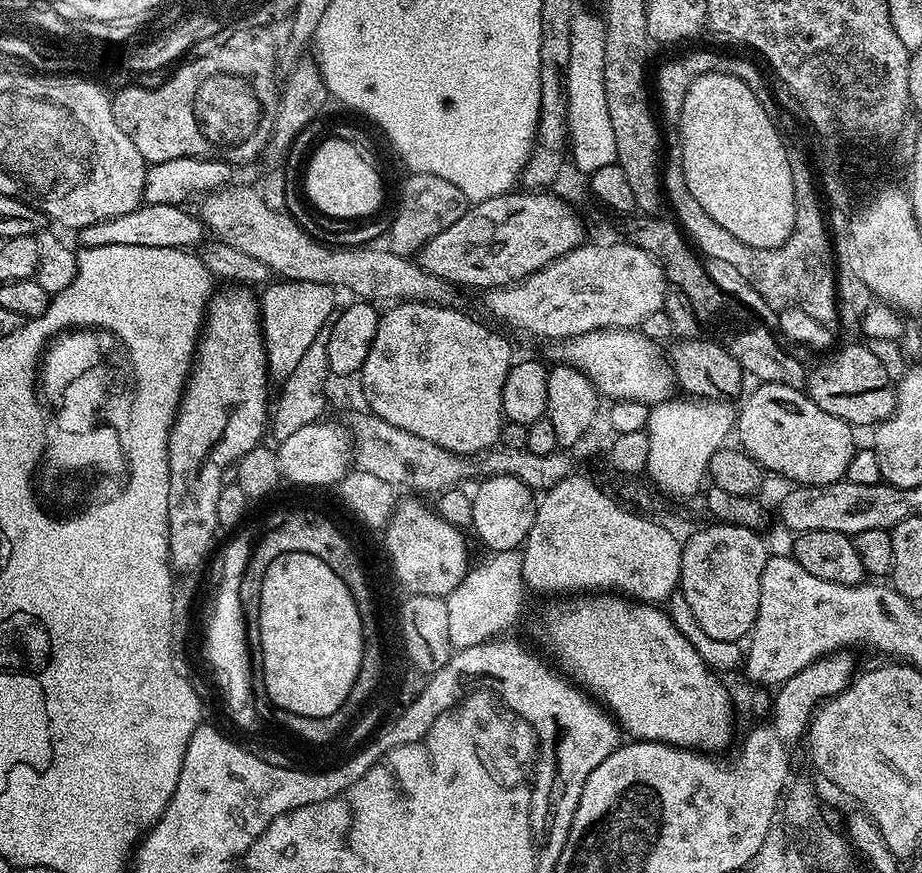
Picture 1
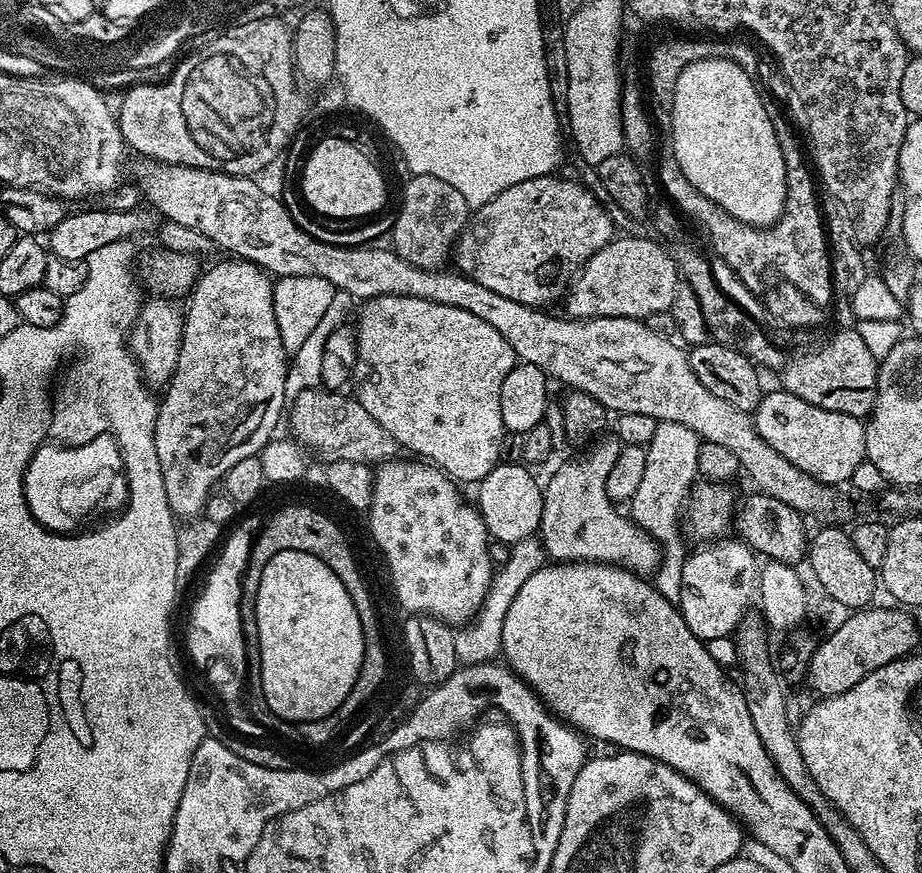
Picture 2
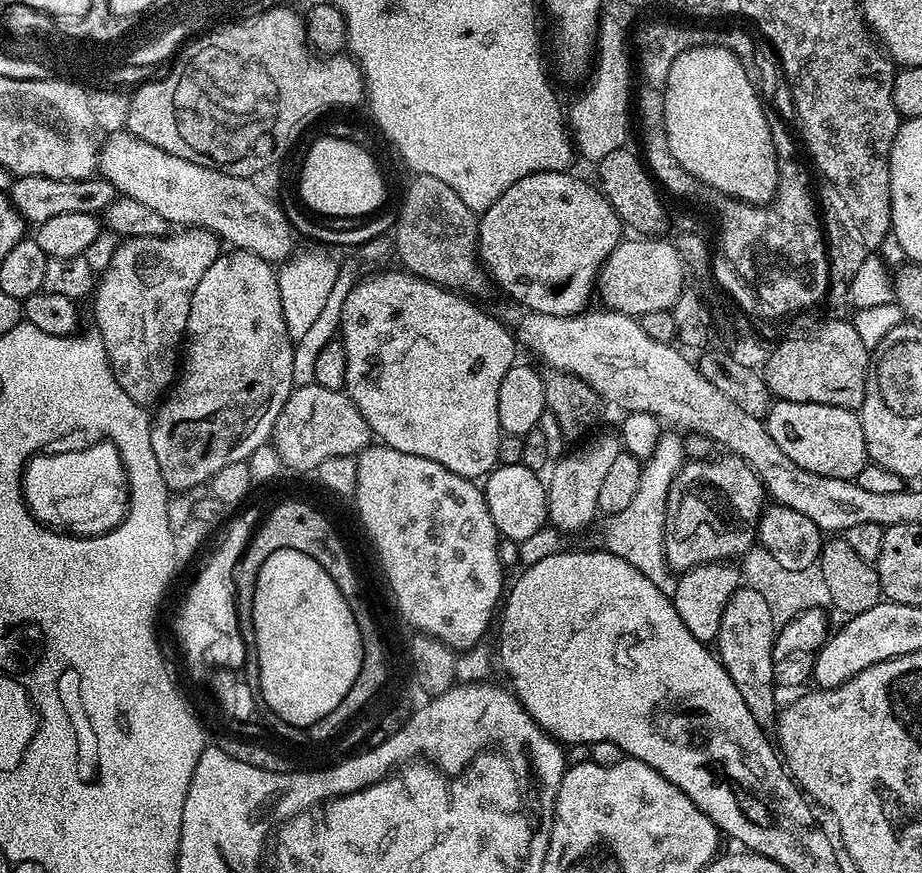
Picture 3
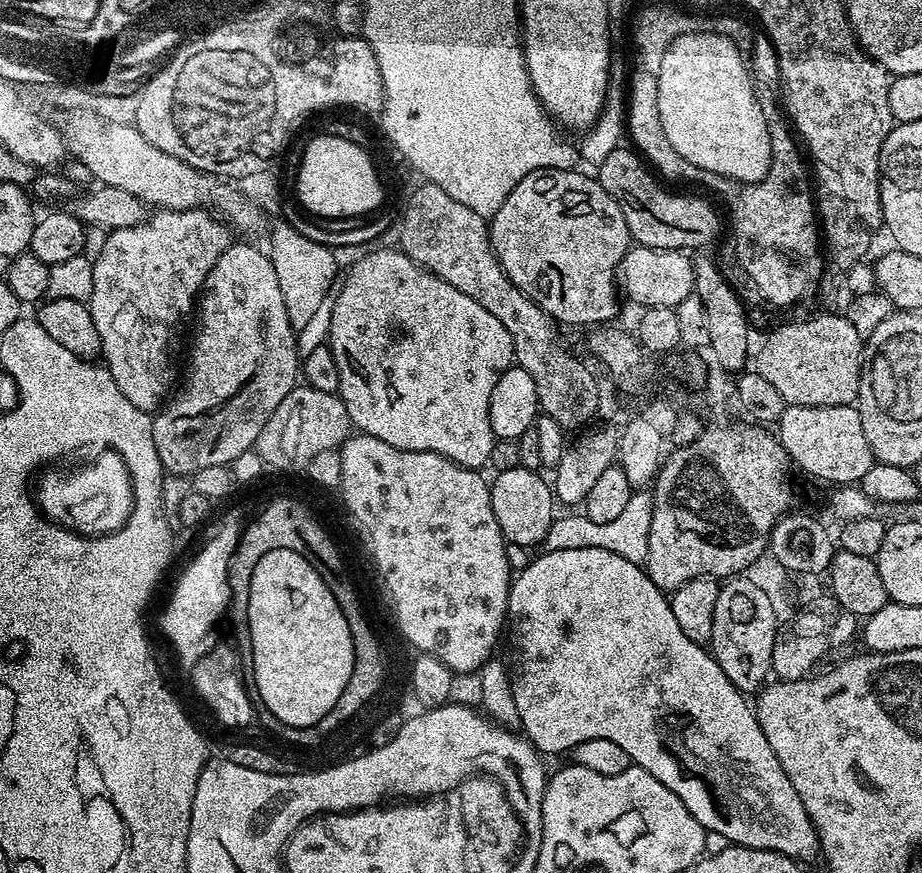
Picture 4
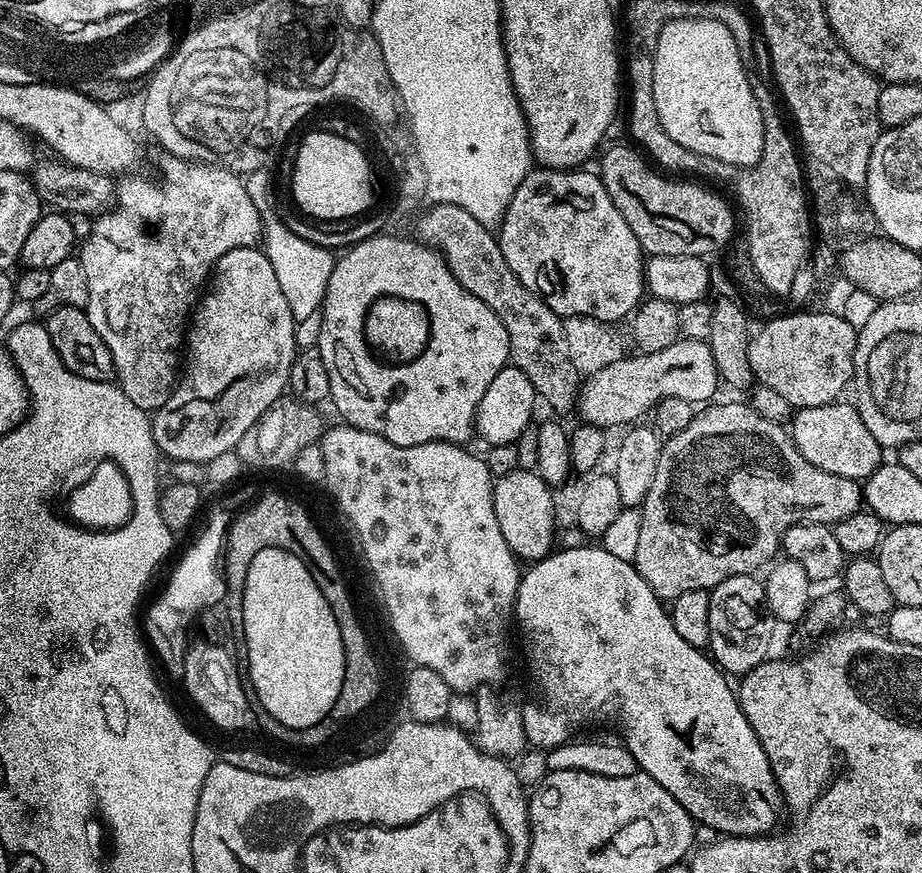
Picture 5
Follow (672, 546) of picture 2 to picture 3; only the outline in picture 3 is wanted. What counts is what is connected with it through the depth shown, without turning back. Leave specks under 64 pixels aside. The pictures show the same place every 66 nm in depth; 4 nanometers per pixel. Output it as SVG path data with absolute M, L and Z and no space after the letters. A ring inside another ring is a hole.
M665 431L658 446L654 446L654 454L649 460L643 461L638 490L634 493L630 506L626 506L626 510L622 510L617 516L607 517L603 544L607 551L630 562L630 566L642 570L642 574L646 574L646 578L650 578L650 582L654 582L658 590L669 594L676 589L678 576L668 567L668 559L664 553L664 523L670 486L686 462L683 439L679 435L676 437L675 431L672 432Z

